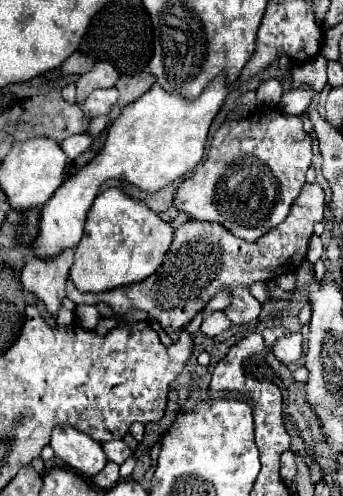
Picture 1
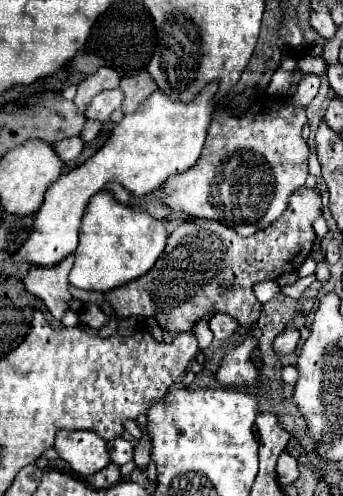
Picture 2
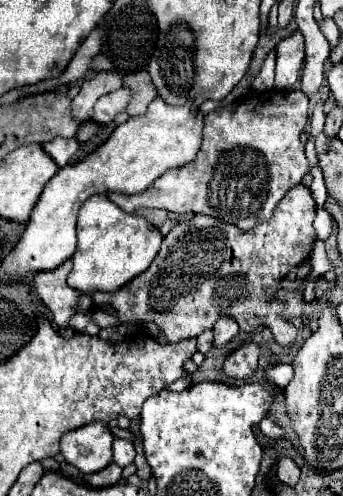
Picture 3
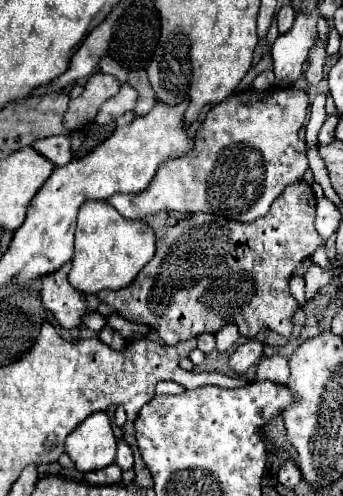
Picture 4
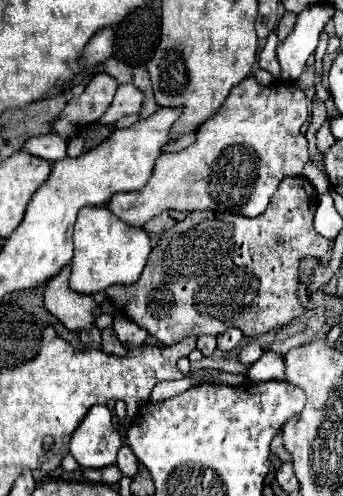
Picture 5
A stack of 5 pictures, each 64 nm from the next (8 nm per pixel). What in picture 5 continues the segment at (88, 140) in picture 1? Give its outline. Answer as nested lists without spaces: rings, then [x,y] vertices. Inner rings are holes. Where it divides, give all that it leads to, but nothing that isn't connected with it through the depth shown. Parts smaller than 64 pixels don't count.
[[[56,134],[34,136],[34,138],[26,140],[22,148],[24,148],[24,152],[28,152],[32,156],[38,156],[38,158],[44,158],[50,162],[66,158],[66,140],[62,140]]]

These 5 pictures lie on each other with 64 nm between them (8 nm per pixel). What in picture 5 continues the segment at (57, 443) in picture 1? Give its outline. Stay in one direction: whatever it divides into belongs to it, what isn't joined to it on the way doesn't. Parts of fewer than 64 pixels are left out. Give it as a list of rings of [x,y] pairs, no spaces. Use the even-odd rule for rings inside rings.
[[[92,406],[72,436],[70,454],[82,468],[104,468],[116,464],[126,426],[130,426],[128,416],[114,426],[112,414],[106,406]]]

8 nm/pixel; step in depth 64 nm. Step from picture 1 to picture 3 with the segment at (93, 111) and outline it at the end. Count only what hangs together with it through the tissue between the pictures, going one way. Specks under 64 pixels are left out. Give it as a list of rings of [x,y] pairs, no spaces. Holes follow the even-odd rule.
[[[120,88],[108,96],[102,96],[98,102],[96,102],[96,108],[94,108],[94,122],[98,124],[108,124],[114,120],[116,114],[124,112],[128,102],[130,102],[132,94],[128,88]]]

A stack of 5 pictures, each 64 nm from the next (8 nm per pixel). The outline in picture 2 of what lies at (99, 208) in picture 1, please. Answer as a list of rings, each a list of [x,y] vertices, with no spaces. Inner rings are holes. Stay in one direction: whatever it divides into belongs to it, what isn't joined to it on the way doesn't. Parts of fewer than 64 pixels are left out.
[[[98,192],[90,198],[80,226],[80,244],[74,252],[74,268],[68,282],[82,290],[108,292],[130,280],[146,274],[166,244],[164,222],[152,218],[150,214],[128,208],[112,198],[110,192]]]

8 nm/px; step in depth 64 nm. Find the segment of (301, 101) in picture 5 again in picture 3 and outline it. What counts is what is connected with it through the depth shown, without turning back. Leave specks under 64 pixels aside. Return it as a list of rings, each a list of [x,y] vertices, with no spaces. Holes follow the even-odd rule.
[[[268,90],[266,94],[256,94],[248,102],[218,106],[204,118],[204,136],[202,148],[196,158],[180,168],[164,172],[148,190],[128,196],[128,194],[108,194],[108,198],[122,208],[124,212],[136,212],[138,208],[164,208],[170,212],[184,214],[208,214],[224,222],[236,224],[242,230],[250,230],[260,220],[270,220],[276,204],[284,198],[288,188],[302,182],[308,172],[308,160],[304,156],[304,144],[300,132],[308,122],[308,96],[302,90],[276,92]]]

